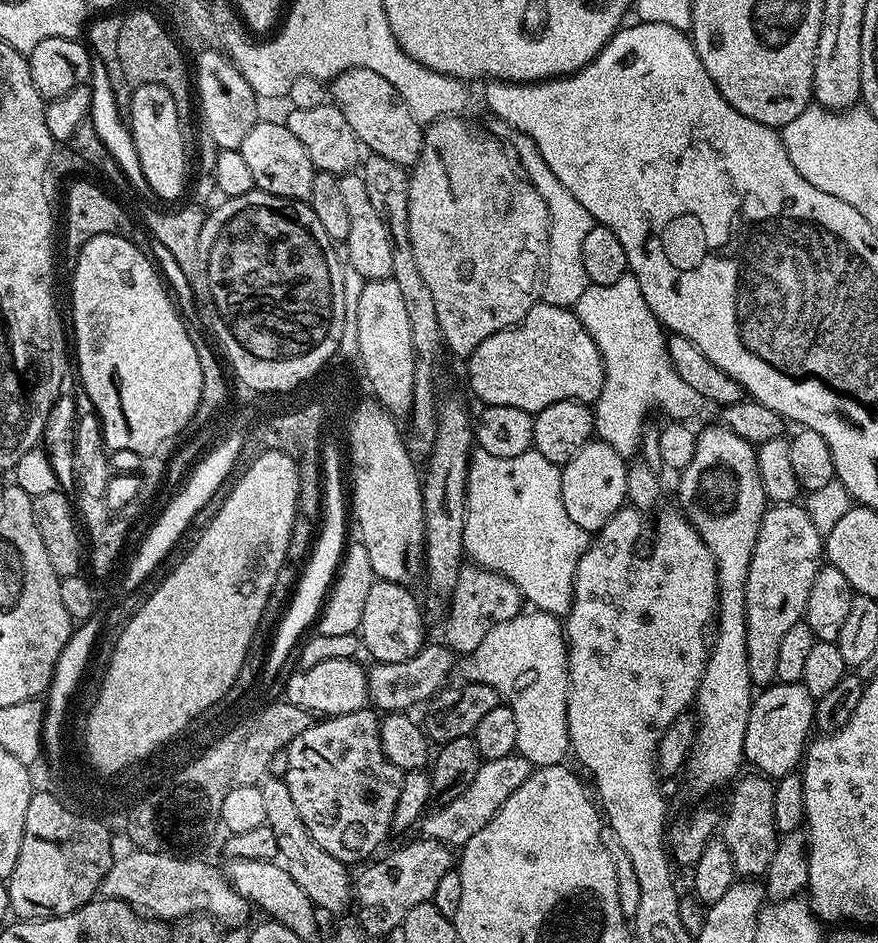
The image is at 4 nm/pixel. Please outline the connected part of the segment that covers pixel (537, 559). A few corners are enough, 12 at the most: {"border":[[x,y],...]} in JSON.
{"border":[[535,450],[473,451],[464,554],[564,618],[588,549]]}

